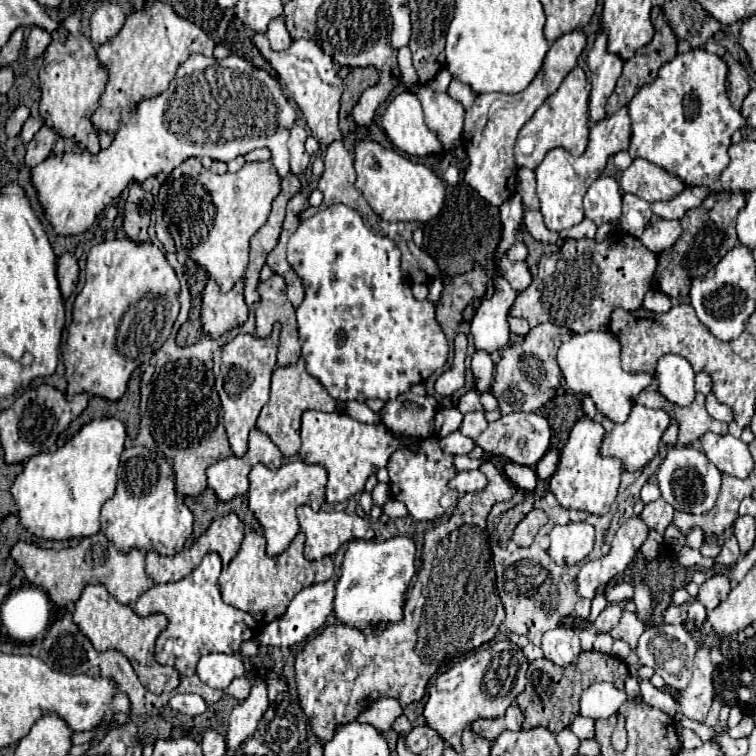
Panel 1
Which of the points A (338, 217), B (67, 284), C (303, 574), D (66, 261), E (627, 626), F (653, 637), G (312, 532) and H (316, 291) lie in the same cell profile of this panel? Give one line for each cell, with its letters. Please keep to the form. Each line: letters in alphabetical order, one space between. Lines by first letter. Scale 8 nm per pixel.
A H
B D
C
E
F
G

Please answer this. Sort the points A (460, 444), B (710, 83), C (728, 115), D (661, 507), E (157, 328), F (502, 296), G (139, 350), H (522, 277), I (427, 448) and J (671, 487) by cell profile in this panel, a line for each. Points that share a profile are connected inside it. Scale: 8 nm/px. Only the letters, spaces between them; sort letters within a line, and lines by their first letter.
A
B C
D
E G
F
H
I
J

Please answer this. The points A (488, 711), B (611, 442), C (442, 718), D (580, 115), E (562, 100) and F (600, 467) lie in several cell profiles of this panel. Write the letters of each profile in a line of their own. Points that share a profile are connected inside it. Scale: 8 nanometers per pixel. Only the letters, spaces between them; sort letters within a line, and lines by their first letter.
A C
B
D E
F

